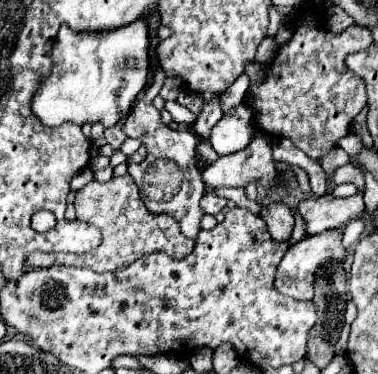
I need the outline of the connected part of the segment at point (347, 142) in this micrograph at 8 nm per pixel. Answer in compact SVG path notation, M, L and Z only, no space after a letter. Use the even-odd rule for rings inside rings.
M348 133L344 139L340 139L340 143L338 143L350 157L354 157L358 151L360 151L360 147L362 147L362 143L360 143L360 139L354 135L354 133Z

